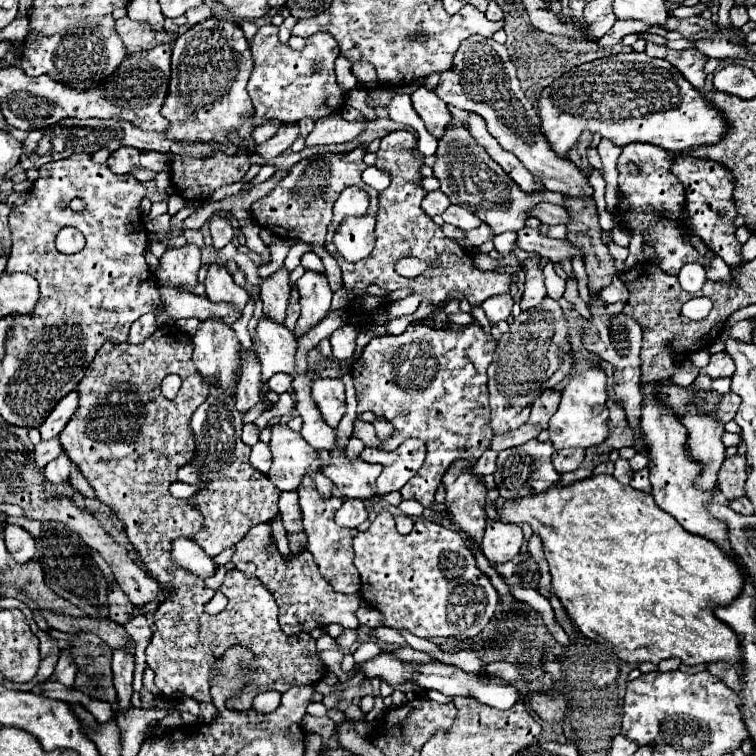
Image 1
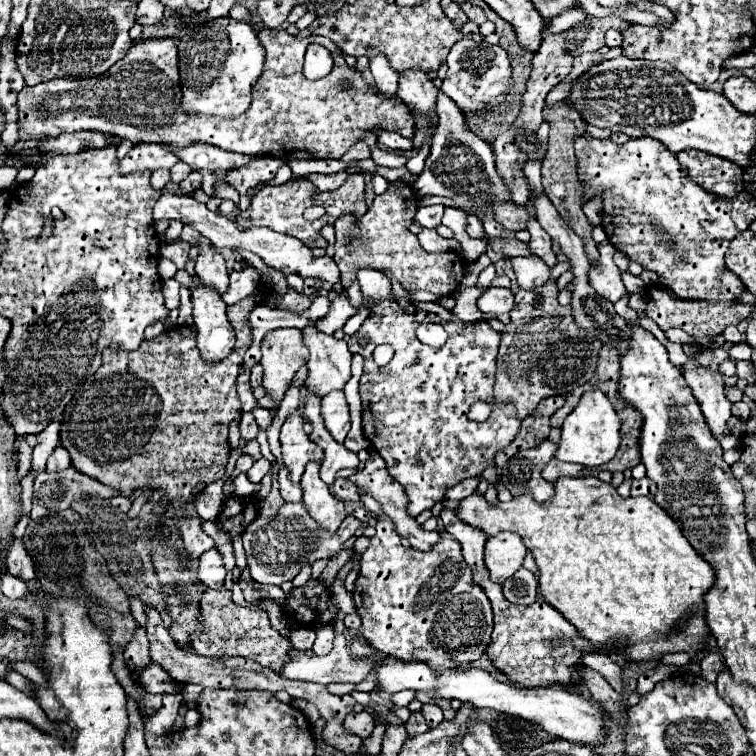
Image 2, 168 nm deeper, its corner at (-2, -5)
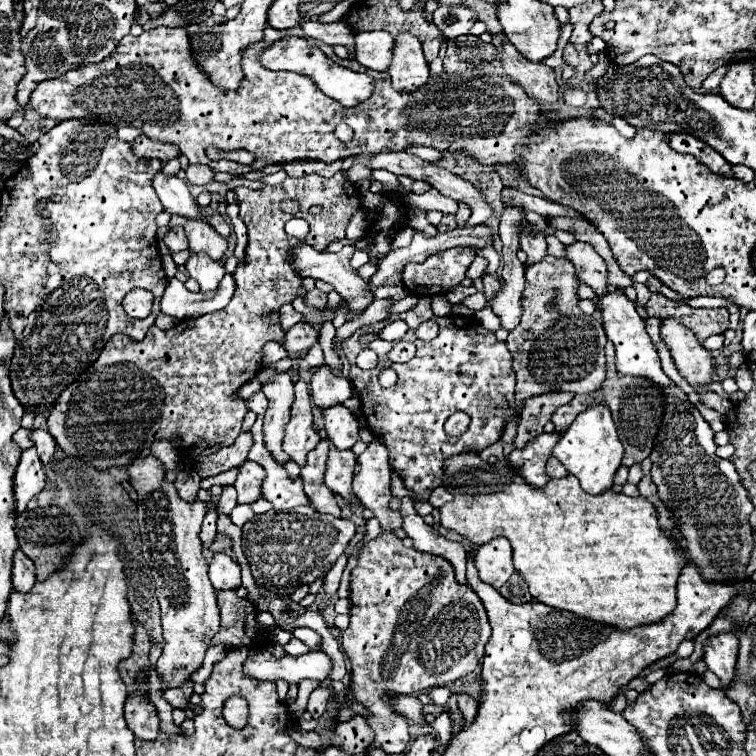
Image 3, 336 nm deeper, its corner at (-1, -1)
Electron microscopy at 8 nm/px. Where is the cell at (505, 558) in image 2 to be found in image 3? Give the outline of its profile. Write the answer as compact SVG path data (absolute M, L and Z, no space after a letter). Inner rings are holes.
M495 538L479 546L475 550L475 566L479 570L479 578L499 590L515 572L513 552L507 538Z

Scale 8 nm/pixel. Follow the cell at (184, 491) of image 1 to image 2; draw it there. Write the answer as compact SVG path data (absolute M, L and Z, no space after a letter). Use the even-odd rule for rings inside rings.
M218 480L218 482L212 482L208 484L198 496L196 496L196 512L202 520L216 520L220 508L222 508L222 502L224 502L224 480Z

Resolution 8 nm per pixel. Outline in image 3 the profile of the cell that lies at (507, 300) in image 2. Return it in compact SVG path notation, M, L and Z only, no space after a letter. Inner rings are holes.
M483 274L483 286L485 286L485 296L491 298L499 288L501 288L501 282L499 282L499 274Z

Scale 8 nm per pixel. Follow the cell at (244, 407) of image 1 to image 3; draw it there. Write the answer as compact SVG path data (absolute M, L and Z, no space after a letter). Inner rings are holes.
M241 432L231 448L219 448L217 452L205 456L195 466L195 472L201 478L211 478L211 476L227 472L231 468L239 468L245 462L247 452L249 452L251 446L253 446L253 436L249 432Z

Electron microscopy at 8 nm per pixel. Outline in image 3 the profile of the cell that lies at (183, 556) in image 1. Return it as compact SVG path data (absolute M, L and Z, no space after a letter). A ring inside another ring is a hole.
M215 554L209 564L209 578L215 590L237 590L241 586L241 568L227 554Z

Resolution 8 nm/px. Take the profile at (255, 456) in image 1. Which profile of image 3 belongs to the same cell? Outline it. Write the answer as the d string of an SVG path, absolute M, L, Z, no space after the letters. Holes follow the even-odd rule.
M243 462L243 466L239 466L239 476L235 480L235 488L237 488L237 502L239 504L253 504L257 502L263 494L261 494L261 484L265 480L265 470L257 464L257 462Z

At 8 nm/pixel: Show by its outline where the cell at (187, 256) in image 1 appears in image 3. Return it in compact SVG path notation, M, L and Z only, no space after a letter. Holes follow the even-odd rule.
M173 226L169 228L169 232L165 234L163 242L167 244L167 248L171 252L179 252L179 250L187 250L189 248L189 242L187 242L187 236L183 232L183 226Z

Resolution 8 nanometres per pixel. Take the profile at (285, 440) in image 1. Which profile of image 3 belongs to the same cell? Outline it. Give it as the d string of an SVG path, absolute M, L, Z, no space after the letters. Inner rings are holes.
M305 380L295 382L295 402L291 406L291 420L285 430L283 450L299 464L305 466L305 456L319 444L319 434L313 430L311 396Z

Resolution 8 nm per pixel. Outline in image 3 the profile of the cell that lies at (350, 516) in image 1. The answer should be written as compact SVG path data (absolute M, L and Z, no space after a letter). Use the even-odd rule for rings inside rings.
M299 506L289 512L271 510L257 514L243 526L243 554L259 586L275 596L291 596L299 586L325 578L353 536L355 524L351 520L319 514L313 506Z

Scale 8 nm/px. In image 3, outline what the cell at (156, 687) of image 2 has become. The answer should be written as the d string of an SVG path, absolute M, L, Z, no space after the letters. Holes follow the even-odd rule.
M185 684L183 688L169 688L163 692L163 698L173 706L173 708L189 708L191 706L191 696L193 696L193 684Z

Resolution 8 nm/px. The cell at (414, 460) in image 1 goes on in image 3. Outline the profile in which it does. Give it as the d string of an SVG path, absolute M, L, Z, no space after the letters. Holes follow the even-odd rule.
M373 440L367 450L357 458L359 472L353 478L353 492L365 508L375 512L375 518L383 526L383 534L375 540L367 542L357 558L357 566L351 570L349 580L349 600L351 600L351 624L341 636L343 652L351 662L351 684L347 706L343 706L337 714L339 722L347 722L357 716L355 710L349 710L351 704L361 704L369 714L363 714L367 724L371 726L375 738L371 746L367 746L365 754L373 748L381 748L385 754L403 754L409 744L409 728L407 718L389 708L383 696L395 694L421 694L429 692L433 686L445 686L457 678L463 678L475 670L481 662L485 644L491 636L491 626L479 596L469 590L469 586L459 586L453 574L453 568L441 556L425 554L415 548L405 548L403 542L393 534L395 528L403 523L400 512L389 510L391 500L391 468L389 468L389 450L383 448L383 442Z

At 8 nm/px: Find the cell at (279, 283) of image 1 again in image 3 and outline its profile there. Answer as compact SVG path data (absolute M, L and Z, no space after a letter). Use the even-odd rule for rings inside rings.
M289 372L277 374L271 382L263 386L263 392L269 400L269 408L265 412L265 424L263 424L263 440L273 460L277 464L285 464L291 460L281 448L285 426L289 422L291 402L293 402L293 382L289 378Z

